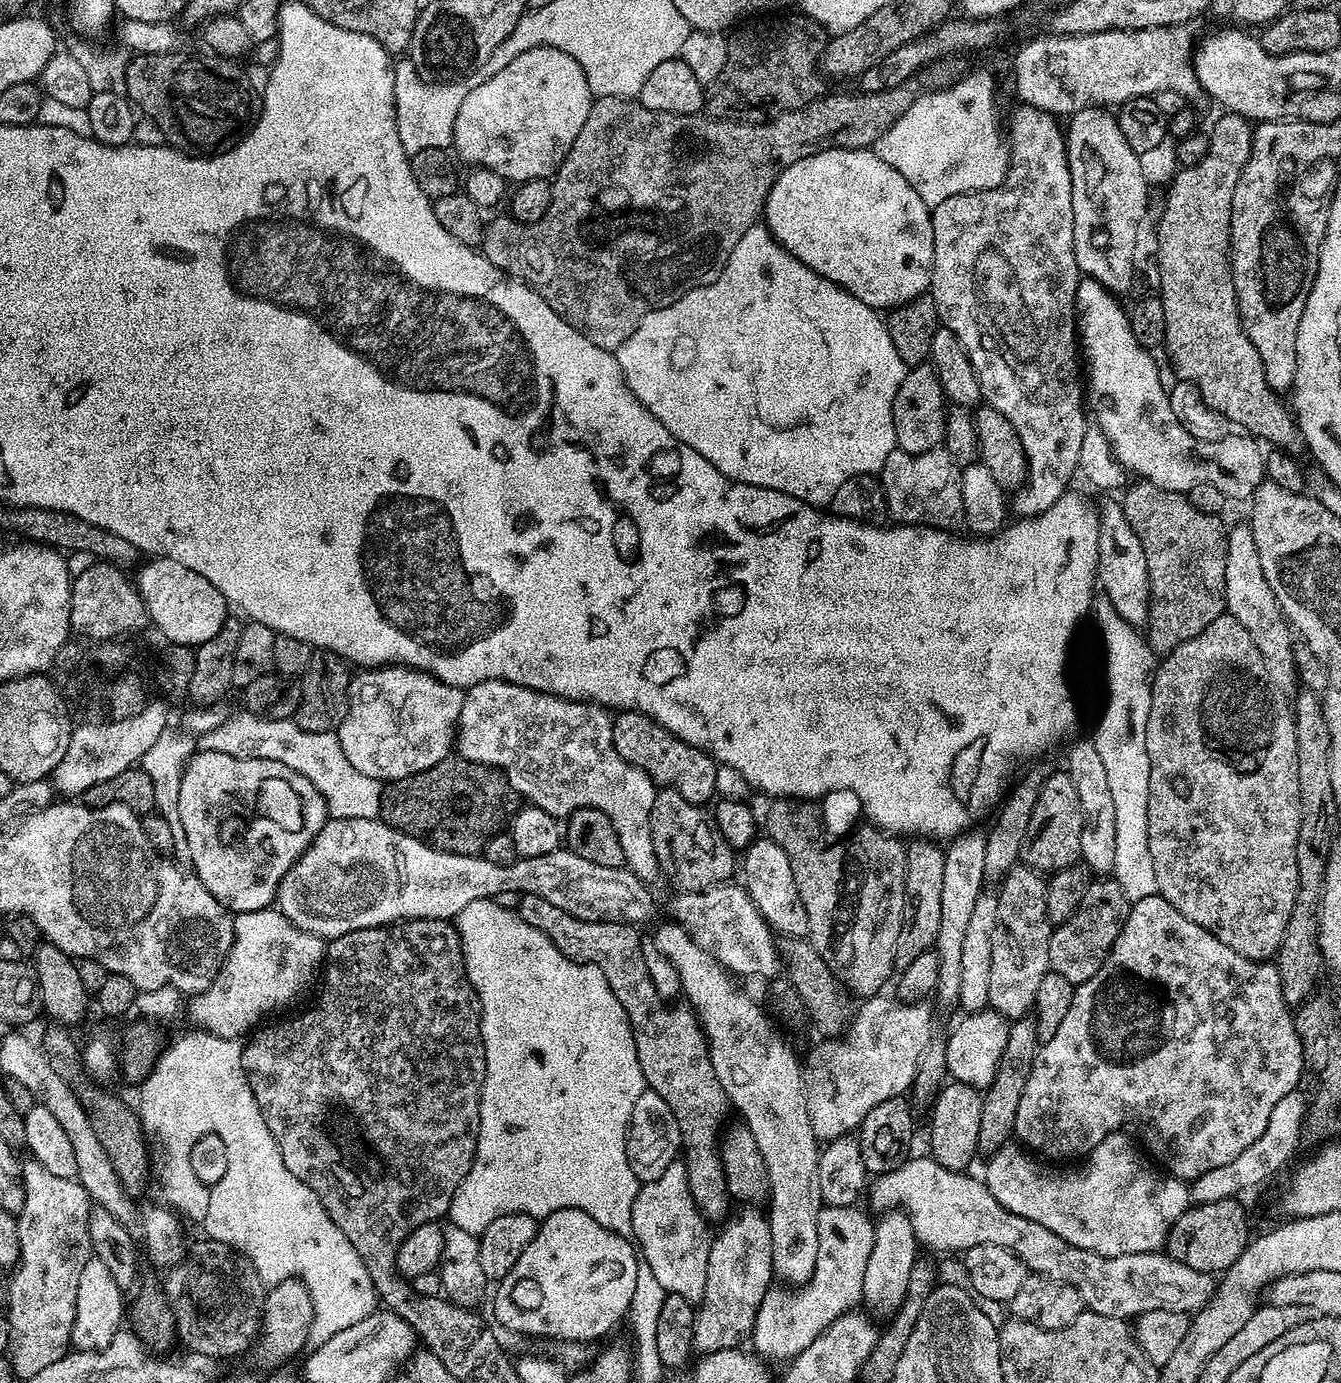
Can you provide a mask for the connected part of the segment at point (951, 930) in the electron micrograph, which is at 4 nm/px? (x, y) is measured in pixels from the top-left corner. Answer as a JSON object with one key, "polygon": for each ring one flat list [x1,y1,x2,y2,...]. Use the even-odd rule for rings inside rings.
{"polygon":[[969,830,960,833,944,848,946,867,942,874,942,923,938,926,935,952,942,962,938,969,938,986,935,999,944,1004,955,1005,958,1001,958,985,962,979,962,945,974,902,978,902,980,893,985,891,986,844,988,837,983,831]]}

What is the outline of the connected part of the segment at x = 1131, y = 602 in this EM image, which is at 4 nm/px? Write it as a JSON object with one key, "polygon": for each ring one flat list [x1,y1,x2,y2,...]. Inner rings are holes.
{"polygon":[[1119,499,1108,500,1099,505,1100,533,1098,534,1098,584,1103,595,1114,602,1114,610,1126,618,1133,626,1144,626,1148,623,1148,599,1150,598,1150,578,1146,570,1146,550,1142,550,1142,542,1138,542,1138,534,1130,530,1130,522,1126,522,1124,505]]}

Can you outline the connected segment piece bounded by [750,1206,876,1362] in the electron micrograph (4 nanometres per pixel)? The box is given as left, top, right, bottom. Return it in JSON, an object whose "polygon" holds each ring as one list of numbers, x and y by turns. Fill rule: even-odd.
{"polygon":[[856,1206,821,1207,818,1214,818,1262,814,1274,803,1286,773,1286,768,1289,766,1298,762,1298,750,1344,765,1361,791,1361,792,1357,806,1350,826,1326,842,1318,842,1314,853,1311,863,1301,862,1278,866,1278,866,1262,870,1259,870,1246,874,1246,876,1225,873,1217,858,1209]]}

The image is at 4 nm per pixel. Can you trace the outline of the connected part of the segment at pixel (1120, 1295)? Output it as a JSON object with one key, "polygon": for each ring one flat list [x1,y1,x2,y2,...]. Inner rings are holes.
{"polygon":[[927,1155,924,1156,918,1157,917,1160,905,1159,904,1163,899,1164,894,1170,879,1173,870,1184,870,1196,872,1192,874,1207,880,1208,879,1210,899,1210,911,1216,917,1245,924,1247,925,1244,936,1252,948,1252,944,1254,963,1254,969,1248,983,1244,1008,1248,1028,1267,1029,1273,1039,1274,1061,1284,1069,1284,1071,1288,1079,1288,1085,1309,1103,1316,1135,1318,1150,1310,1174,1310,1193,1314,1206,1307,1208,1300,1215,1293,1217,1281,1213,1273,1190,1270,1190,1266,1182,1266,1182,1262,1160,1250,1121,1256,1099,1256,1090,1250,1082,1250,1058,1238,1054,1230,1046,1230,1046,1226,1030,1222,1030,1218,1022,1218,1006,1210,1000,1205,998,1198,990,1194,983,1179,976,1177,975,1180,974,1177,968,1176,972,1174,946,1170,946,1166,942,1166]]}

